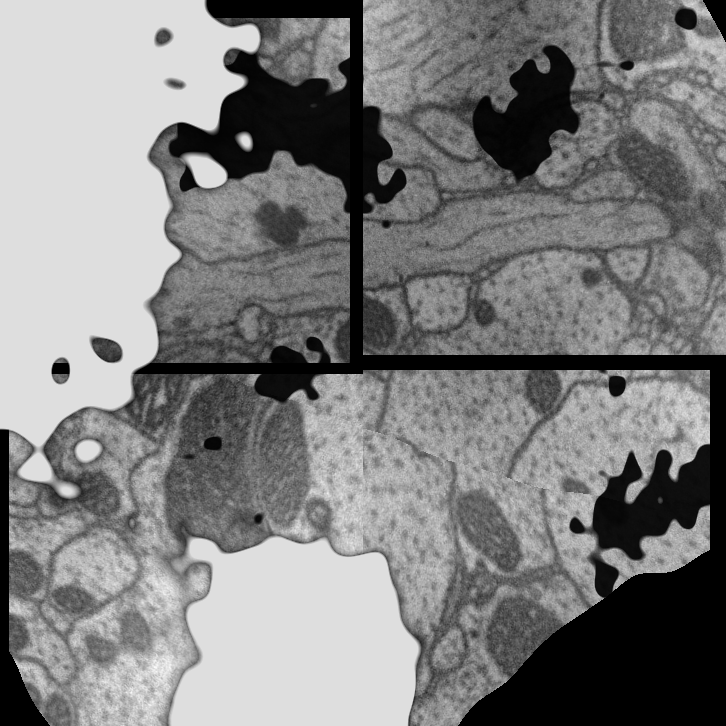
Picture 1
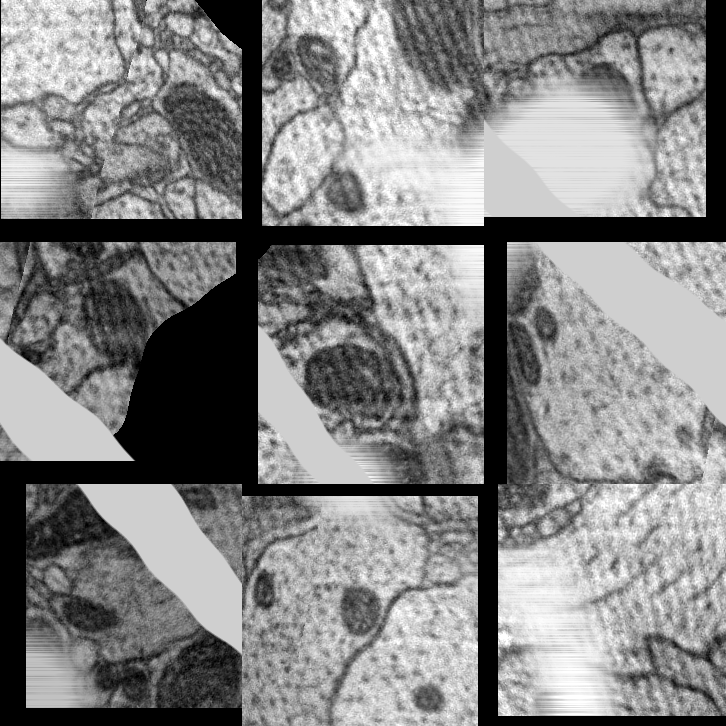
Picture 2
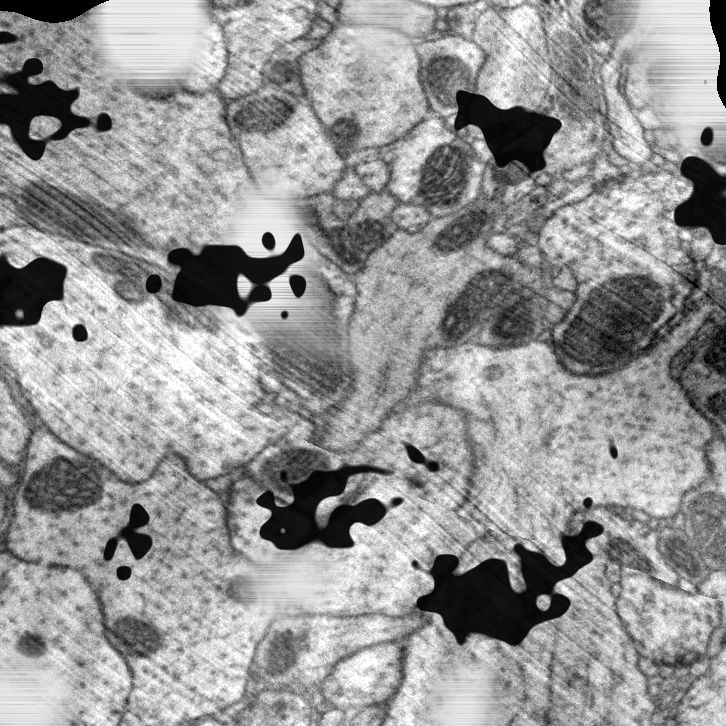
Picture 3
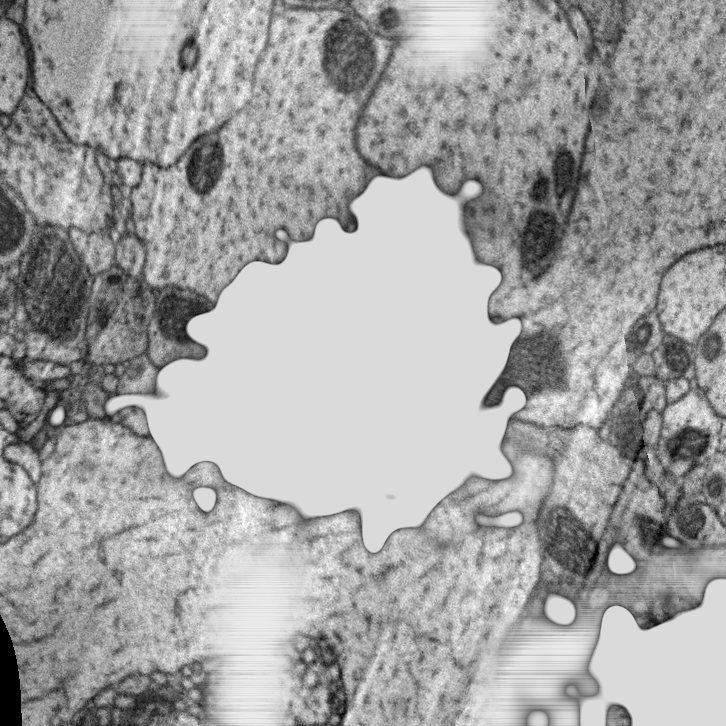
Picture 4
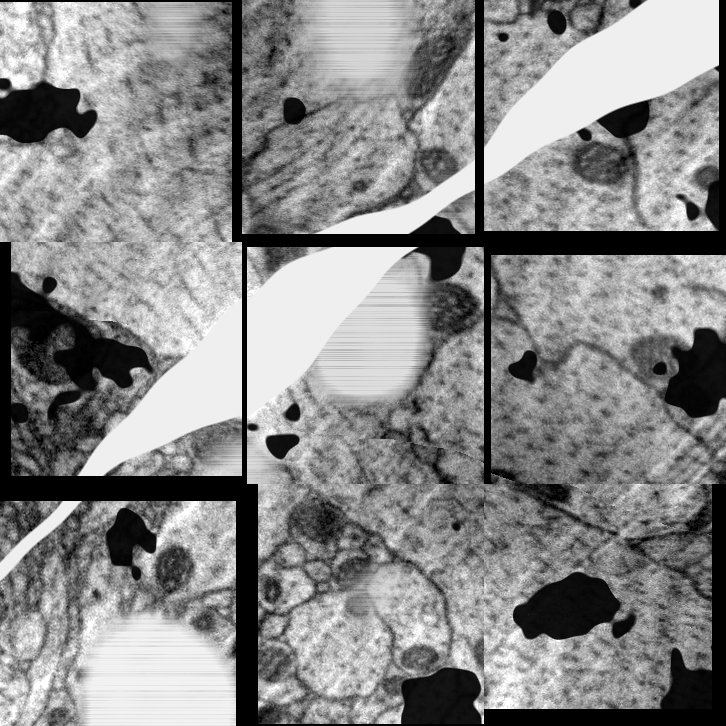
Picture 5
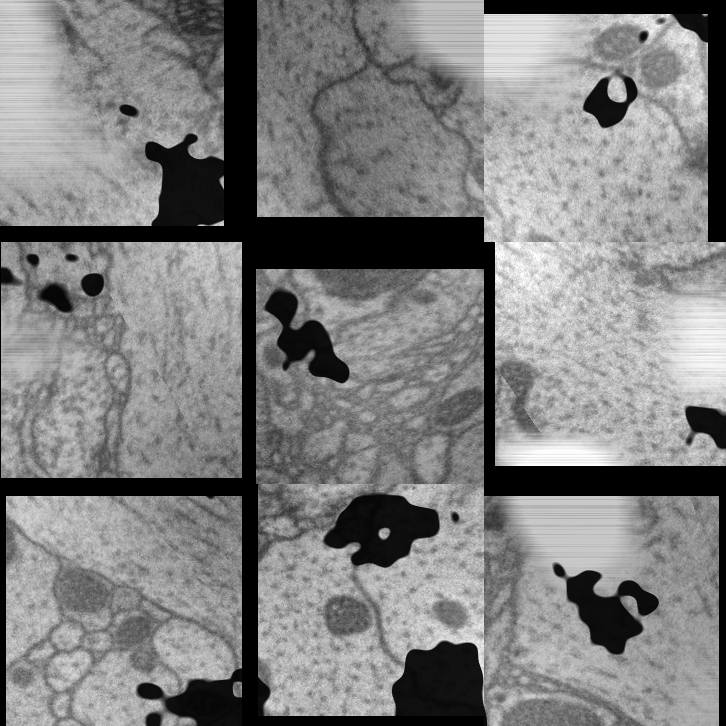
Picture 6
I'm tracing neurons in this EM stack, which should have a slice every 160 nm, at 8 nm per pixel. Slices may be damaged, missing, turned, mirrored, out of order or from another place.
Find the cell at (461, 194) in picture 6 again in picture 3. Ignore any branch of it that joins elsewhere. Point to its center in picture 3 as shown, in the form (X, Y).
(385, 554)

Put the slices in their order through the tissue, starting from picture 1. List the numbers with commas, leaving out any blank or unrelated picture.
1, 2, 3, 4, 5, 6

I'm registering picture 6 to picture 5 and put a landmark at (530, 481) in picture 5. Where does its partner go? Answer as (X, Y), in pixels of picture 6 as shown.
(539, 227)

